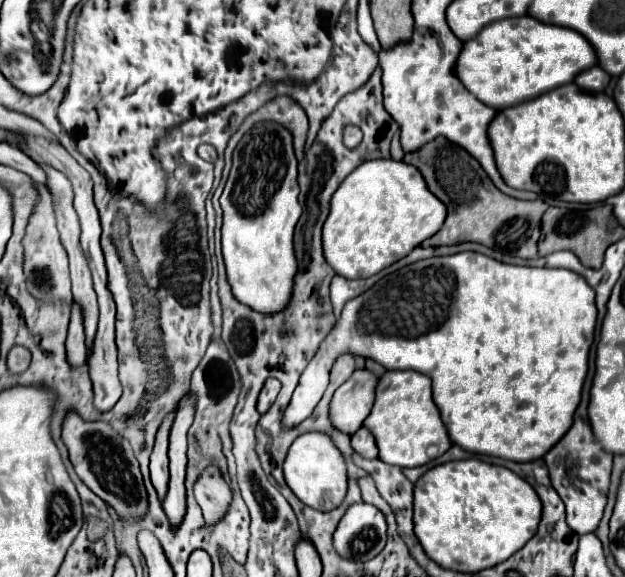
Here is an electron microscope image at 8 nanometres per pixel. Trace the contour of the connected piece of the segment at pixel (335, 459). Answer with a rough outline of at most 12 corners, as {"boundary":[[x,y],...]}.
{"boundary":[[304,433],[284,461],[294,495],[316,511],[346,497],[346,463],[330,437]]}

